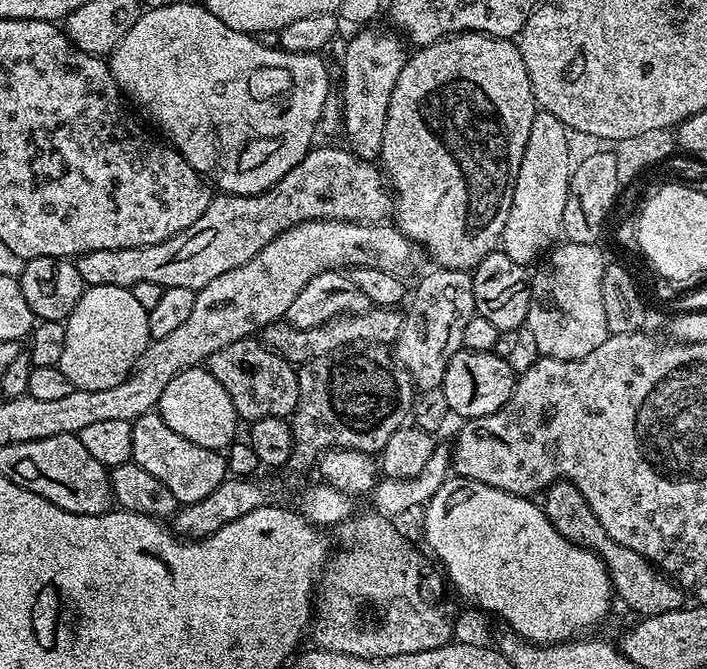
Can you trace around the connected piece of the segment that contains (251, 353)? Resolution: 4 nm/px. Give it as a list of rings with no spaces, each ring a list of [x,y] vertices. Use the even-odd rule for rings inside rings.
[[[249,338],[222,346],[222,350],[207,360],[206,367],[218,382],[222,382],[222,390],[230,394],[230,402],[234,402],[234,410],[241,421],[251,422],[271,416],[288,418],[298,406],[296,368],[259,339]]]

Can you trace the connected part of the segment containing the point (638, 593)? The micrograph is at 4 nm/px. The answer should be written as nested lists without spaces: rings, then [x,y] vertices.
[[[555,480],[543,493],[542,507],[546,518],[570,542],[595,552],[608,568],[608,576],[612,579],[612,590],[637,612],[637,617],[643,618],[654,614],[666,614],[675,608],[683,608],[686,596],[683,591],[669,577],[665,576],[655,564],[651,564],[642,554],[630,550],[630,546],[622,546],[602,530],[602,522],[594,518],[594,510],[586,502],[582,490],[574,486],[569,480]]]

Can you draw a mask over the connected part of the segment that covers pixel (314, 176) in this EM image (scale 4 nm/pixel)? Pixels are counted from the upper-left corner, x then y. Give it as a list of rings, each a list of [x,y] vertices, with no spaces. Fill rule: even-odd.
[[[313,147],[278,181],[274,187],[267,188],[265,192],[259,192],[256,196],[230,196],[227,194],[213,195],[210,206],[206,206],[206,214],[194,222],[194,226],[186,226],[176,236],[166,238],[157,244],[150,246],[134,246],[122,250],[94,250],[75,257],[74,263],[78,274],[82,274],[85,285],[94,286],[118,286],[130,288],[138,282],[158,282],[163,288],[174,286],[186,286],[199,290],[218,274],[226,274],[226,270],[234,270],[234,266],[242,266],[262,250],[278,234],[298,226],[302,222],[311,220],[356,220],[360,224],[374,224],[385,219],[390,212],[390,188],[385,177],[378,174],[378,168],[371,160],[358,158],[347,147],[319,148]]]

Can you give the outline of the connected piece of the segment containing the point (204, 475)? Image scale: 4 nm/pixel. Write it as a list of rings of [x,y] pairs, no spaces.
[[[153,410],[142,414],[138,419],[132,421],[132,443],[131,463],[142,466],[149,474],[154,474],[158,482],[163,482],[170,494],[174,494],[177,505],[183,506],[202,502],[202,498],[210,498],[213,490],[228,476],[228,462],[223,451],[215,452],[206,446],[194,446],[182,438],[182,434],[174,434],[170,426],[160,417],[159,411]]]

